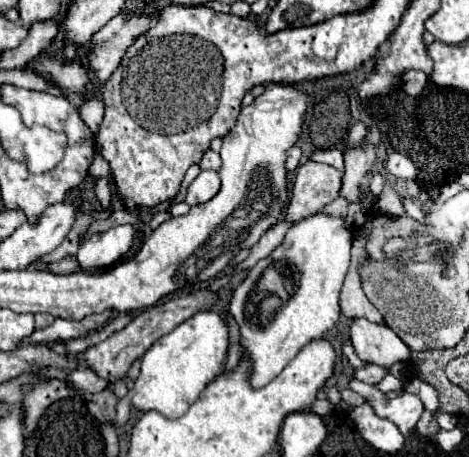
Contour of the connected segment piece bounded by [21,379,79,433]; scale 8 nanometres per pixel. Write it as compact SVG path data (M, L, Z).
M51 379L51 381L45 381L45 383L39 383L33 391L25 393L21 405L25 409L25 429L27 433L33 433L35 427L37 427L37 421L39 417L45 413L45 409L59 401L59 399L65 399L69 395L79 395L75 389L67 389L65 381L59 381L59 379Z

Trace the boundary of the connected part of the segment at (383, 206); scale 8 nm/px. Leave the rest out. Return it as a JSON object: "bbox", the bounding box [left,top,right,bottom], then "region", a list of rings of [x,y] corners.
{"bbox":[377,183,405,217],"region":[[[385,183],[381,195],[379,195],[379,201],[377,201],[377,207],[383,215],[387,217],[399,217],[399,215],[405,215],[405,209],[403,209],[403,203],[399,199],[399,195],[393,191],[391,183]]]}

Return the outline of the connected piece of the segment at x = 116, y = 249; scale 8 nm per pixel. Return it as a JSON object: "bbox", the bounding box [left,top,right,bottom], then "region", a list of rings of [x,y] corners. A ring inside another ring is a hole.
{"bbox":[77,225,135,269],"region":[[[117,225],[105,233],[95,233],[81,245],[77,253],[79,265],[83,269],[111,267],[131,249],[133,235],[135,231],[131,225]]]}

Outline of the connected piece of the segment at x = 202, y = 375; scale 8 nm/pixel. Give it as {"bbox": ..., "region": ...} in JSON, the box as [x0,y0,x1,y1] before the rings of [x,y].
{"bbox":[129,311,229,419],"region":[[[199,311],[171,333],[157,339],[141,357],[141,373],[135,379],[135,387],[129,391],[129,401],[139,411],[159,411],[169,419],[175,419],[187,411],[201,395],[205,385],[213,381],[227,357],[229,333],[227,325],[215,311]]]}

